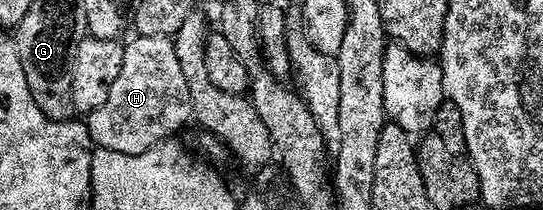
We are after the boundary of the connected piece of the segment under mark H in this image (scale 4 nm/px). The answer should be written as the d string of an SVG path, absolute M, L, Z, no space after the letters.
M136 32L126 36L124 58L120 71L108 86L108 94L100 98L91 108L85 109L86 132L95 145L112 146L125 152L143 152L160 142L190 120L188 106L188 82L184 82L183 71L176 55L176 42L169 32Z

